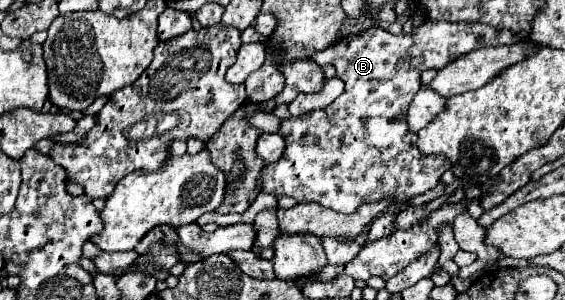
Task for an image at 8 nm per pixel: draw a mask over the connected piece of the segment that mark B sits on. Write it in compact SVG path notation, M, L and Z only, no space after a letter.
M425 20L421 26L413 28L409 34L403 34L403 32L401 32L401 34L391 34L391 32L381 30L381 28L377 28L377 26L371 26L369 30L361 32L361 34L357 34L357 36L345 36L345 38L339 40L335 46L331 46L331 48L319 52L319 54L313 54L313 60L315 60L317 64L333 64L333 66L335 66L337 76L345 82L345 92L343 92L335 102L331 102L327 108L315 110L313 114L301 114L301 116L289 118L289 120L285 120L285 122L281 124L281 130L279 130L279 132L283 134L283 138L285 138L285 142L287 142L287 148L285 148L285 154L283 154L277 162L267 164L265 170L261 172L261 182L259 182L261 190L263 190L263 192L271 192L271 194L275 194L275 196L283 196L283 194L285 194L285 196L293 196L297 202L317 202L317 204L321 204L321 206L333 208L333 210L343 212L343 214L351 214L353 210L357 210L359 204L363 204L363 202L377 202L377 200L385 198L385 196L391 196L395 202L405 202L405 200L409 200L411 196L423 194L425 190L433 188L433 186L439 182L439 176L447 170L447 158L445 158L443 154L439 154L439 156L423 156L423 154L419 152L419 148L417 148L417 134L409 132L409 128L407 128L407 122L405 122L405 118L407 118L407 108L409 108L413 96L415 96L415 94L419 92L419 88L421 88L419 74L421 74L423 70L427 70L427 68L439 70L441 66L447 66L449 62L457 60L459 56L463 56L463 54L467 54L467 52L471 52L471 50L475 50L475 48L481 48L481 46L503 46L503 44L517 44L517 42L523 42L523 40L527 40L527 36L515 34L515 32L511 32L511 30L495 30L493 26L479 24L479 22L455 22L455 24L453 24L453 22L431 22L431 20Z

